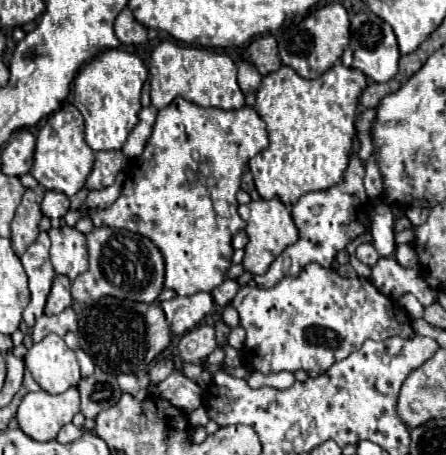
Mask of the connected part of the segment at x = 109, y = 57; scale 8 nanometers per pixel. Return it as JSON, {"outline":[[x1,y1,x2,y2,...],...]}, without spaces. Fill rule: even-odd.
{"outline":[[105,49,79,71,75,79,75,87,73,87,73,105,81,111,85,119,85,141,93,151,121,149,125,145,129,133,139,121,137,113,141,109,141,87,145,79,147,79,147,69,143,61,137,55,127,53,123,49]]}

